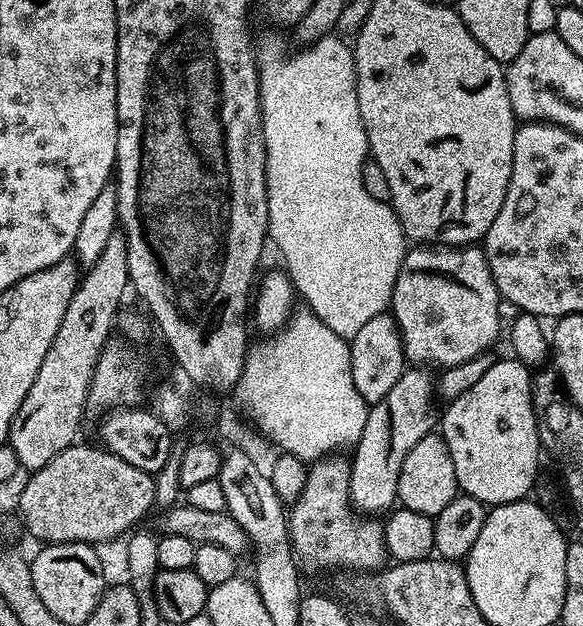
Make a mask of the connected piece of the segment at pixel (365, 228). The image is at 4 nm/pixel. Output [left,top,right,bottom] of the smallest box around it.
[258,36,406,340]

